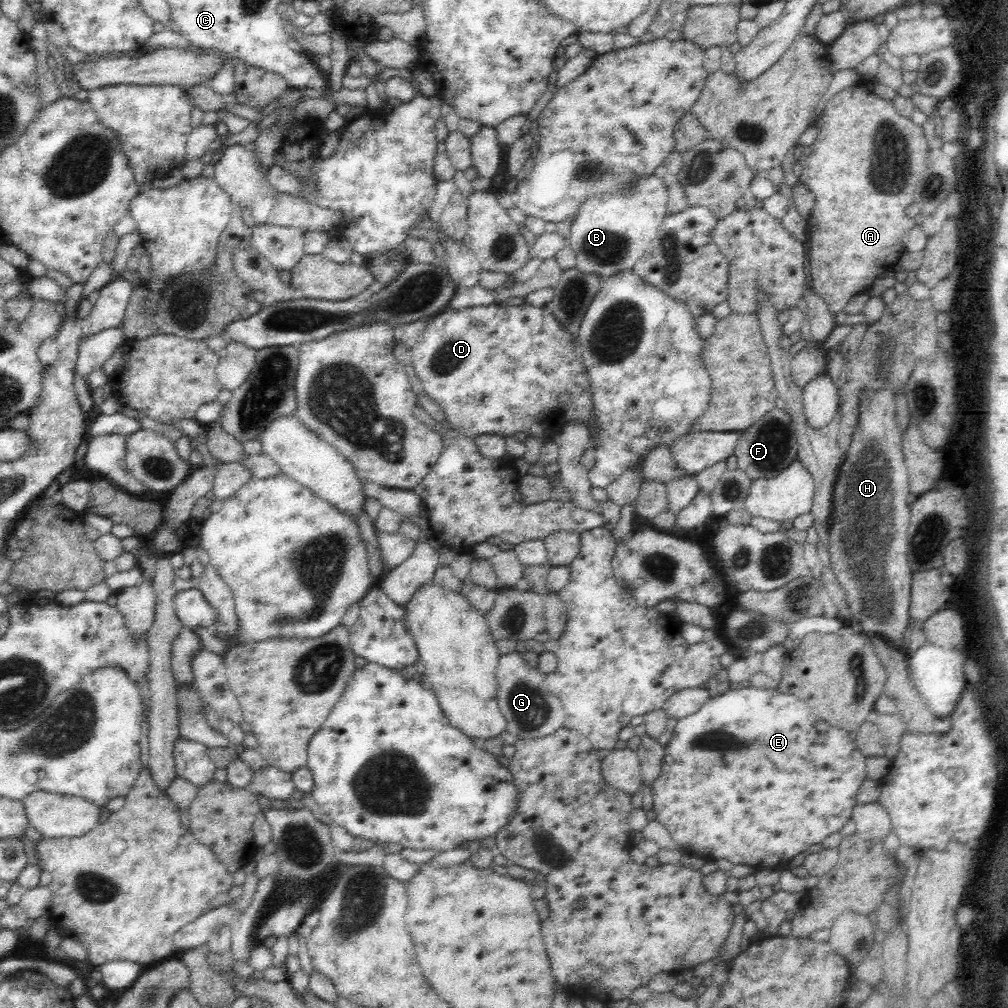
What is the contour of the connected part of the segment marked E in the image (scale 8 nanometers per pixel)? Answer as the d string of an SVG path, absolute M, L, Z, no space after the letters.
M738 688L728 692L714 692L712 696L698 709L698 712L678 719L673 735L666 744L666 756L660 778L654 782L651 791L654 800L653 811L658 813L657 822L666 826L674 842L682 850L692 850L696 855L707 861L717 861L726 858L736 865L750 865L761 870L778 866L780 862L792 860L794 856L804 852L809 846L821 843L827 836L838 832L852 818L856 796L860 786L867 780L866 757L856 747L855 741L848 737L848 732L829 726L818 716L810 712L807 702L798 700L791 694L782 694L776 688Z

